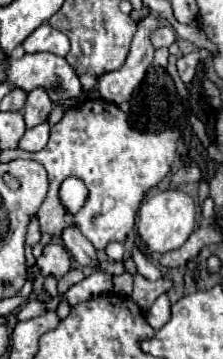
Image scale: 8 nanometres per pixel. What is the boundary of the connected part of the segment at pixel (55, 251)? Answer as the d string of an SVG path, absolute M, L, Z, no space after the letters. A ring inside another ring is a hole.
M49 243L45 245L43 255L37 259L37 267L43 277L55 275L57 279L61 279L71 267L71 257L61 243Z

